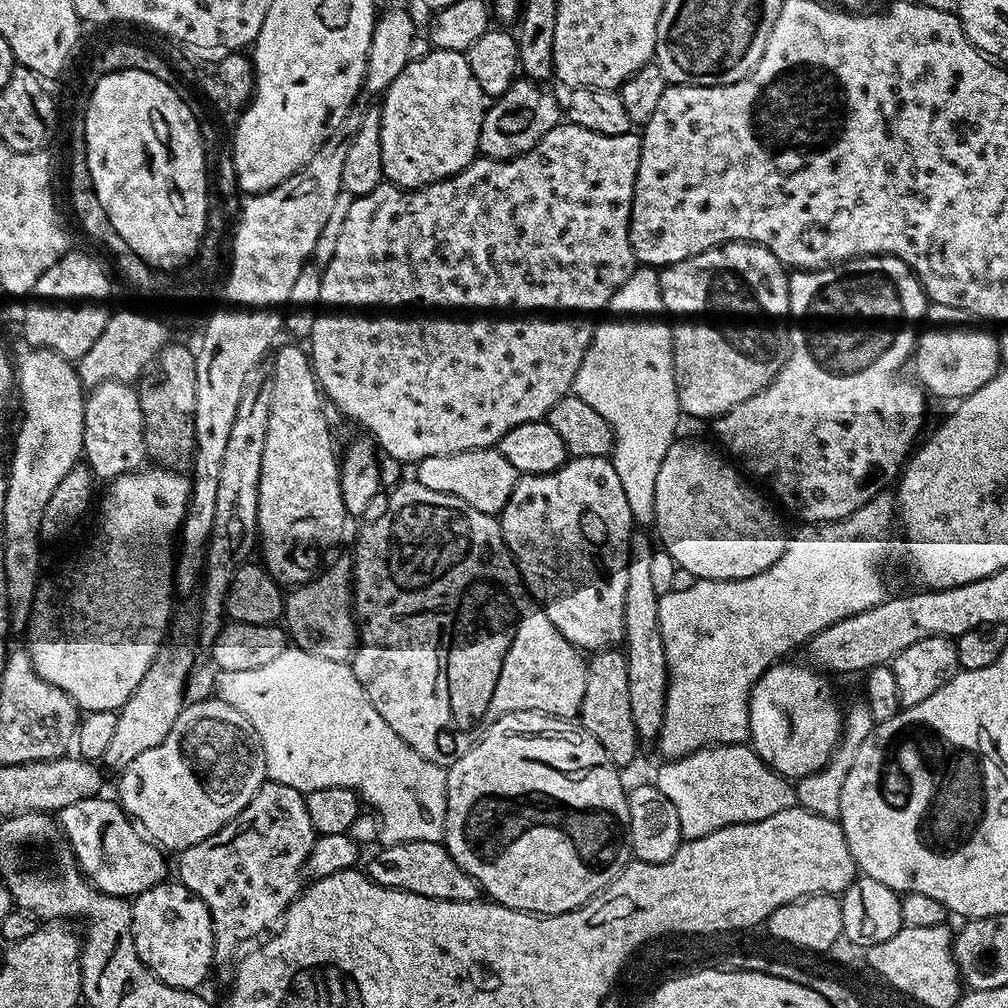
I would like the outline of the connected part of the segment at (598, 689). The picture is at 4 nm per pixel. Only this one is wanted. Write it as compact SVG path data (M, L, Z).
M601 650L591 653L587 661L586 695L582 698L578 723L606 750L617 768L627 769L627 764L635 762L636 751L642 745L640 731L634 726L634 713L630 710L628 660L623 651Z

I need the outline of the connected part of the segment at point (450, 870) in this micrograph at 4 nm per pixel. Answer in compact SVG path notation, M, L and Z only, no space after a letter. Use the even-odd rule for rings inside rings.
M406 842L389 844L379 849L381 852L369 862L366 874L374 882L387 888L397 888L403 892L413 892L435 900L453 900L454 902L476 902L481 899L480 885L454 858L440 842Z

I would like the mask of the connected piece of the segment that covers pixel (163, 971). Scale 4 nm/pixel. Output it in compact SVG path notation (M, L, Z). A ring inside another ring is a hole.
M179 882L156 884L141 896L131 901L132 937L138 950L138 958L166 986L175 988L199 989L200 983L208 976L208 967L214 963L215 938L212 933L211 914L200 897L195 896L186 885Z

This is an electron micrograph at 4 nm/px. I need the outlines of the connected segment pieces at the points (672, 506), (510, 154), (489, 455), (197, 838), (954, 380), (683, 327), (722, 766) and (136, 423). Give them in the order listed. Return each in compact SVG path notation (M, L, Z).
M680 438L672 443L670 450L666 450L666 458L662 458L654 486L654 528L660 531L663 551L672 555L676 567L690 570L697 580L754 578L754 574L770 570L770 566L782 558L789 537L784 536L784 524L776 517L775 510L747 484L749 481L742 475L741 469L713 448Z
M517 78L513 80L512 85L510 86L510 90L506 90L506 94L502 94L501 96L495 97L485 107L484 110L484 117L482 118L482 126L480 127L480 151L479 155L481 157L490 159L490 160L513 160L514 158L518 158L522 154L526 154L531 150L534 146L538 146L538 142L542 142L542 138L546 138L546 134L550 130L554 130L556 128L556 125L561 123L562 120L562 104L560 101L560 104L558 101L555 100L554 97L551 96L550 93L547 92L547 87L541 86L537 81L535 80L529 80L527 78Z
M495 447L475 448L458 454L438 454L419 461L415 468L414 478L422 486L462 498L462 502L474 506L474 510L482 510L491 516L504 509L510 494L514 494L518 479L516 467L506 462Z
M218 698L212 700L196 700L189 703L178 714L178 722L170 729L170 734L158 742L158 746L150 746L143 754L138 754L130 766L119 773L120 796L118 803L133 821L161 849L179 854L184 849L202 842L202 838L210 838L226 822L230 822L256 796L256 791L266 782L266 758L262 750L262 742L250 726L250 722L234 706L222 702Z
M932 304L929 307L926 320L927 323L930 322L932 325L925 332L923 329L917 335L916 350L912 353L910 361L910 372L912 368L913 374L916 375L913 376L915 383L919 384L929 397L941 396L944 400L959 402L965 396L974 394L974 390L982 390L982 386L986 386L986 382L990 382L990 378L994 378L996 373L1000 371L1002 367L1000 363L1000 342L993 333L991 336L984 329L987 327L976 322L964 324L965 317L961 313L957 312L955 308L941 304Z
M733 240L730 244L720 244L716 248L706 250L702 254L694 254L682 262L674 262L661 269L660 273L660 301L664 303L664 312L672 315L676 321L671 321L672 330L672 369L676 393L680 403L681 413L685 417L697 416L700 420L711 421L713 418L726 414L734 406L746 402L754 394L758 394L768 383L780 373L784 360L788 357L788 330L790 320L788 314L788 277L785 265L778 257L770 254L768 248L760 244L745 244L742 240Z
M747 743L742 744L717 744L710 748L700 748L697 752L691 752L688 756L682 756L679 760L668 760L656 772L654 777L656 787L662 790L662 794L666 794L666 798L670 798L670 802L674 802L674 810L678 810L678 822L680 823L681 837L689 840L697 840L699 836L710 834L719 828L726 826L734 826L735 824L756 824L762 818L770 818L770 814L778 814L778 810L786 810L787 808L797 807L795 787L785 777L779 776L770 765L758 755L754 749Z
M107 380L91 389L85 397L83 457L87 467L92 469L97 478L113 480L124 473L137 471L147 459L144 444L142 409L137 389L119 380Z

